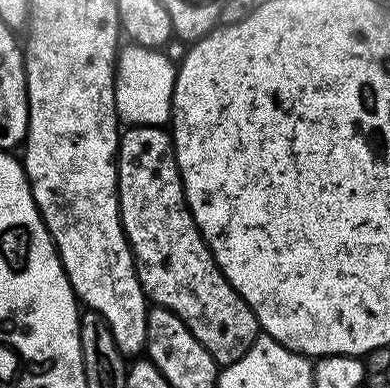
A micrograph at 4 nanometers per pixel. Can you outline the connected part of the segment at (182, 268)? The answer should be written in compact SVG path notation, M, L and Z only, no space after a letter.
M126 126L120 132L117 141L117 204L121 210L121 224L125 230L129 248L133 251L134 260L140 264L137 280L140 281L141 288L145 291L148 302L159 307L165 307L171 313L178 315L187 325L187 329L191 329L193 336L212 353L213 359L218 365L239 361L239 357L243 357L247 353L247 349L251 349L259 338L257 318L252 309L247 305L247 301L243 301L243 297L239 297L239 293L229 284L227 277L223 277L223 273L219 269L211 249L203 241L203 237L191 217L189 206L185 200L185 190L181 184L181 174L177 168L177 158L173 155L173 136L164 126Z

